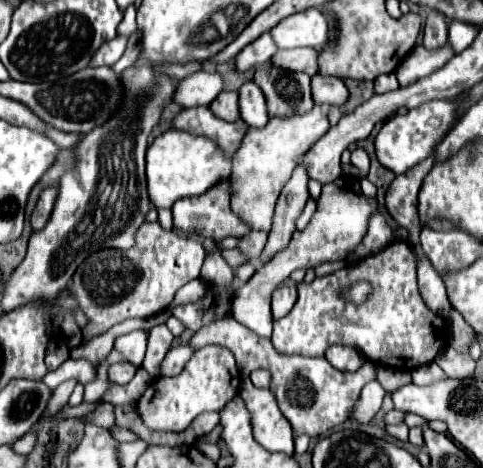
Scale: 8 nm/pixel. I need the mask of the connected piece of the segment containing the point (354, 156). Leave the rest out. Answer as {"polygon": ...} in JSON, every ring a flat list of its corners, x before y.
{"polygon":[[355,149,351,153,351,165,357,167,363,177,367,177,367,173,369,173,369,155,365,153,365,149]]}

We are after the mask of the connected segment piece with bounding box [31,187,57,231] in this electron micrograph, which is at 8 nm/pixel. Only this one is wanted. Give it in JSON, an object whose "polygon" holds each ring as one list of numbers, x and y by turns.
{"polygon":[[45,187,41,191,39,201,37,201,37,205,35,205,33,213,31,213,31,227,33,227,33,231,41,229,47,223,51,211,53,211,55,197,57,197,57,187]]}

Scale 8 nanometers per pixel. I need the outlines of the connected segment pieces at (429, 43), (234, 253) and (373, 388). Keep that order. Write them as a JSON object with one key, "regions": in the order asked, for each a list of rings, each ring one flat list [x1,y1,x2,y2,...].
{"regions":[[[431,11,429,17,427,17,427,23,425,23,425,35,423,35,423,45,427,49,439,49,447,43,447,17,437,13,437,11]],[[223,249,223,259,233,267,233,269,237,269,239,265,243,265,247,259,237,251,237,249]],[[369,381,363,387,363,391,351,411,351,419,355,419,357,423,369,423,375,417,375,413,381,409,383,397,385,397,385,389,377,381]]]}

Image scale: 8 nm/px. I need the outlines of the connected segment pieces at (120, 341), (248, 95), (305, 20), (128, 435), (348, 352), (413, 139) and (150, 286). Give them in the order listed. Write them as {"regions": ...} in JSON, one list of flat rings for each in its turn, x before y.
{"regions":[[[131,331,127,335,117,337,114,348,118,350,124,358,133,365,140,367,147,348,147,331]],[[253,81,241,85,239,89,239,113,241,113,241,119,255,129,265,127,265,123,269,121,265,95]],[[307,9,289,19,283,19,273,27,271,37,279,49,293,47,313,47,321,49,329,39,329,23,319,9]],[[119,425,109,427,109,431,111,431,111,435,113,435,115,441,135,441,137,439,137,435,133,435,129,429,123,429]],[[331,345,325,351,325,359,339,371,357,371,365,363,365,357,361,355,361,351,345,345]],[[429,101,421,107,409,109,407,115,393,115,383,123,381,131,375,137,375,155,379,163,395,175,409,171,413,165,421,163,431,153,433,145,437,145,445,137,455,121,455,115,457,105,453,101]],[[143,223,135,245,127,251,101,249,91,253,75,271,69,293,87,317,83,341,89,341,125,319,147,319,169,307,179,287,199,277,205,249,199,241,179,231,163,231,159,223]]]}

